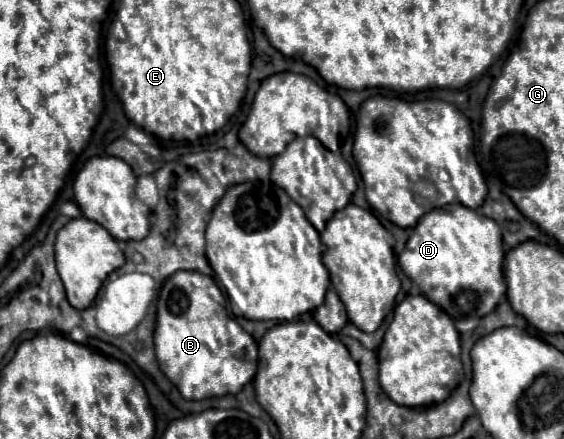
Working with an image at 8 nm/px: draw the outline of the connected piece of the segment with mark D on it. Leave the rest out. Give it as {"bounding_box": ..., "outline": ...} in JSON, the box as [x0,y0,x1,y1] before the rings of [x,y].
{"bounding_box":[398,203,506,319],"outline":[[[460,203],[426,213],[398,257],[400,269],[420,285],[422,295],[452,319],[482,319],[496,309],[506,295],[502,261],[504,247],[498,223]]]}

